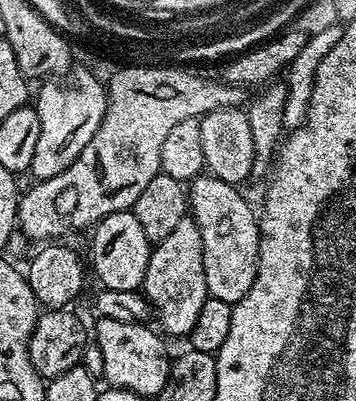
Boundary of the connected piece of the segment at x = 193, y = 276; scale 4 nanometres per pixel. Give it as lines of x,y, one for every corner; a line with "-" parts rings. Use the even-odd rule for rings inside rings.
186,216
178,220
174,232
170,232
170,236
153,245
152,255
146,264
142,294
154,314
156,310
155,325
165,335
187,336
190,333
194,320
198,320
198,312
202,312
202,304
210,296
202,264
202,236
198,232
198,224
192,217

